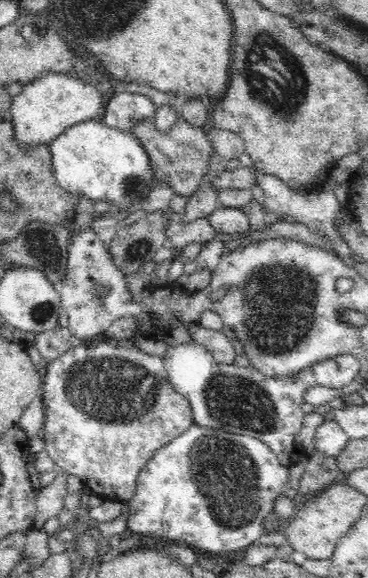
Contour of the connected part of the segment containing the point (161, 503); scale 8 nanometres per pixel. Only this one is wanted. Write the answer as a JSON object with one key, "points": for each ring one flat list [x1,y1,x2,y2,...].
{"points":[[192,424,180,437,176,437,170,444,158,449,156,453,149,459,149,462,140,470,134,495,125,503,127,515,128,532,141,534,147,541,157,541,166,537,170,541,186,544,189,547,203,549,210,553,220,553,223,551,241,553,249,545,252,545,256,539,260,539,266,533,264,528,264,519,268,513,272,513,276,498,284,493,284,487,288,481,289,466,284,464,279,457,256,437,242,436,227,431,202,427]]}

